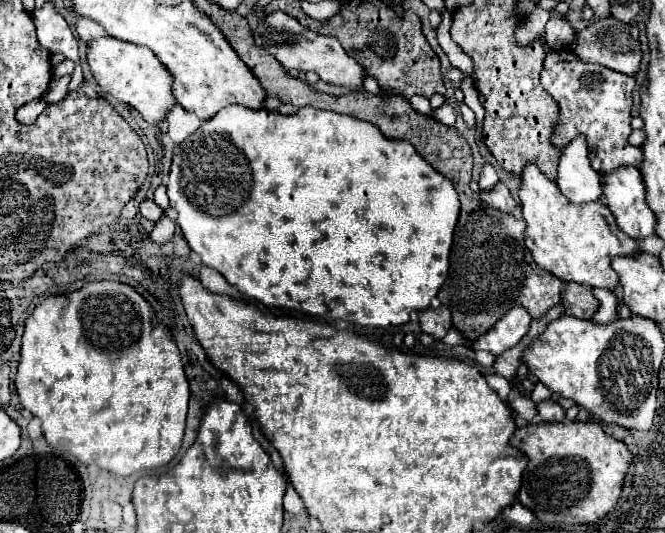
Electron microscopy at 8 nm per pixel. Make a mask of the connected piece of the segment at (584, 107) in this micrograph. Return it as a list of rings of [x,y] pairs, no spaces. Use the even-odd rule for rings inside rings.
[[[564,47],[560,51],[548,49],[544,67],[540,73],[542,87],[554,97],[560,105],[560,123],[554,131],[554,145],[568,143],[574,135],[586,135],[588,145],[596,149],[596,157],[592,161],[594,171],[610,173],[620,167],[640,167],[644,161],[644,153],[640,147],[628,143],[632,133],[632,91],[636,79],[618,71],[612,71],[598,63],[582,61],[572,47]]]

